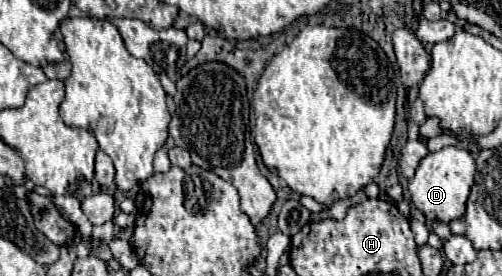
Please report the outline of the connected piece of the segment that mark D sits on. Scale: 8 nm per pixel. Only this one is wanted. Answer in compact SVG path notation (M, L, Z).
M450 145L450 147L440 149L438 153L428 153L420 161L420 165L416 169L416 175L408 185L410 195L412 195L412 203L428 219L450 223L452 219L458 219L458 217L464 215L464 211L466 211L464 205L466 205L470 187L474 185L475 173L475 161L472 159L470 151L464 149L464 147Z

